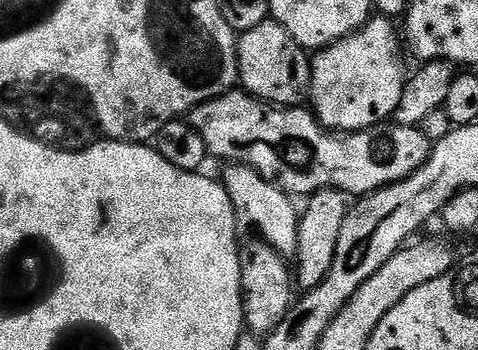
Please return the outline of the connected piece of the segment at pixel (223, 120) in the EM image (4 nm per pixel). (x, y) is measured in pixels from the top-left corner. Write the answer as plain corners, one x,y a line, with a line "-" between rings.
232,89
225,92
223,95
217,96
215,99
210,99
205,101
201,105
197,105
189,112
189,121
193,125
193,129
197,129
197,133
201,133
201,138
205,141
207,146
208,156
214,157
215,155
219,159
227,159
228,164
232,163
243,163
246,167
253,168
261,177
265,177
265,181
270,183
275,183
280,187
286,195
292,197
298,197
298,195
303,195
302,197
310,197
315,194
316,191
342,191
344,196
352,197
362,197
365,195
372,195
374,191
381,190
382,187
388,187
394,183
399,183
403,179
407,179
414,171
419,171
421,165
425,165
425,161
431,156
431,149
433,146
432,140
425,137
425,133
419,127
406,127
400,123
394,121
388,121
386,123
379,123
376,127
370,127
364,131
353,131
350,133
336,133
333,131
328,131
326,127
319,124
318,119
315,118
314,114
310,110
303,111
302,106
298,107
288,107
286,109
280,109
270,103
261,103
254,95
247,94
246,91
242,89

